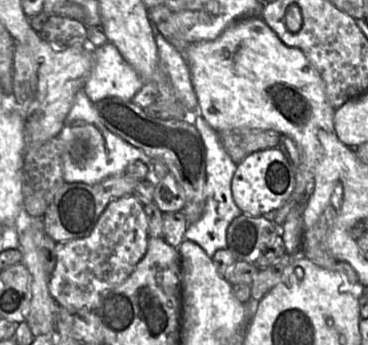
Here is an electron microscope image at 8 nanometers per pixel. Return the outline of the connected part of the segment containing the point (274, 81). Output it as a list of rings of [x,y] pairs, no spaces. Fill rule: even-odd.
[[[254,16],[234,22],[215,40],[191,43],[186,61],[193,89],[209,126],[219,134],[233,130],[274,130],[290,137],[300,150],[293,195],[311,196],[315,168],[323,156],[318,133],[335,132],[336,109],[328,102],[323,80],[305,54],[298,48],[285,45],[261,16]]]

